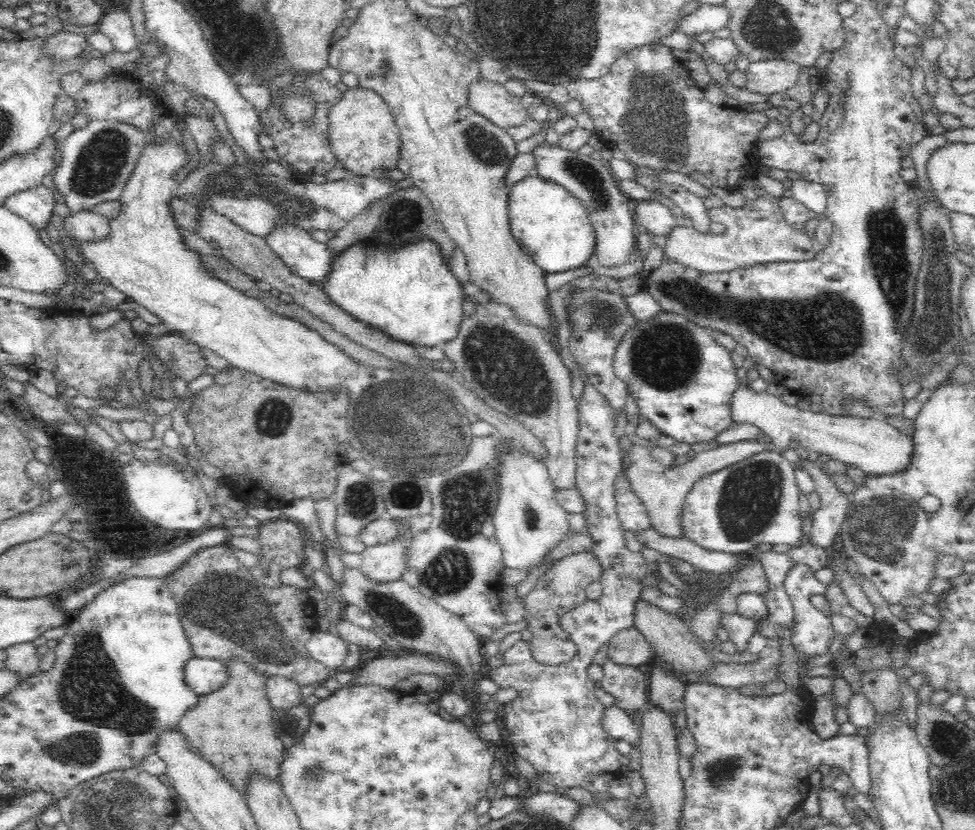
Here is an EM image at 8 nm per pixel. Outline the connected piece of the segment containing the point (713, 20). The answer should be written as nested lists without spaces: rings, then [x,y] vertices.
[[[706,5],[682,16],[677,24],[677,31],[686,36],[690,34],[704,34],[704,32],[716,32],[724,29],[728,21],[725,5]]]

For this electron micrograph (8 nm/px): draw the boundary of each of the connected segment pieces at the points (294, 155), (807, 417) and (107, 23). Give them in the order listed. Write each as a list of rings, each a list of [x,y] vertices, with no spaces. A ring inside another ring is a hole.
[[[320,73],[314,75],[308,82],[309,90],[318,101],[316,116],[307,123],[291,124],[286,123],[272,107],[266,111],[259,112],[262,123],[261,132],[266,137],[272,139],[273,148],[278,153],[278,156],[285,158],[289,164],[295,166],[302,174],[320,174],[324,176],[329,170],[334,170],[338,167],[336,157],[330,150],[329,134],[329,110],[339,100],[342,100],[344,93],[330,84]]]
[[[739,384],[739,389],[733,394],[731,409],[733,410],[734,421],[737,423],[745,421],[758,426],[761,431],[773,440],[773,449],[779,452],[785,447],[789,447],[793,442],[797,442],[799,446],[807,449],[812,456],[828,454],[831,459],[852,465],[867,476],[874,475],[879,477],[902,474],[911,467],[913,461],[915,449],[913,438],[900,432],[897,428],[882,420],[882,418],[838,416],[829,415],[822,411],[813,412],[811,409],[800,410],[796,405],[784,403],[778,396],[770,395],[766,392],[757,393],[748,386],[743,387],[741,384]]]
[[[128,1],[108,10],[98,22],[99,30],[108,36],[113,49],[121,53],[129,53],[135,48],[137,39],[134,37],[132,18],[128,10]]]

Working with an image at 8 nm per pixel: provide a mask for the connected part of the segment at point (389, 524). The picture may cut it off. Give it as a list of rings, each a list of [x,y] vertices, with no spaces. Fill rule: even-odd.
[[[384,516],[370,522],[358,538],[367,547],[387,545],[398,541],[408,542],[413,534],[410,529],[408,519]]]

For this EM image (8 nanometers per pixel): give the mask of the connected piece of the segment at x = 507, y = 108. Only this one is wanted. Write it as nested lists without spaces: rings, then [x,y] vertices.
[[[484,80],[472,85],[470,87],[469,103],[474,112],[484,115],[492,124],[500,128],[508,129],[512,126],[522,126],[522,124],[534,125],[528,109],[521,103],[520,97],[509,93],[503,85],[498,83]]]

